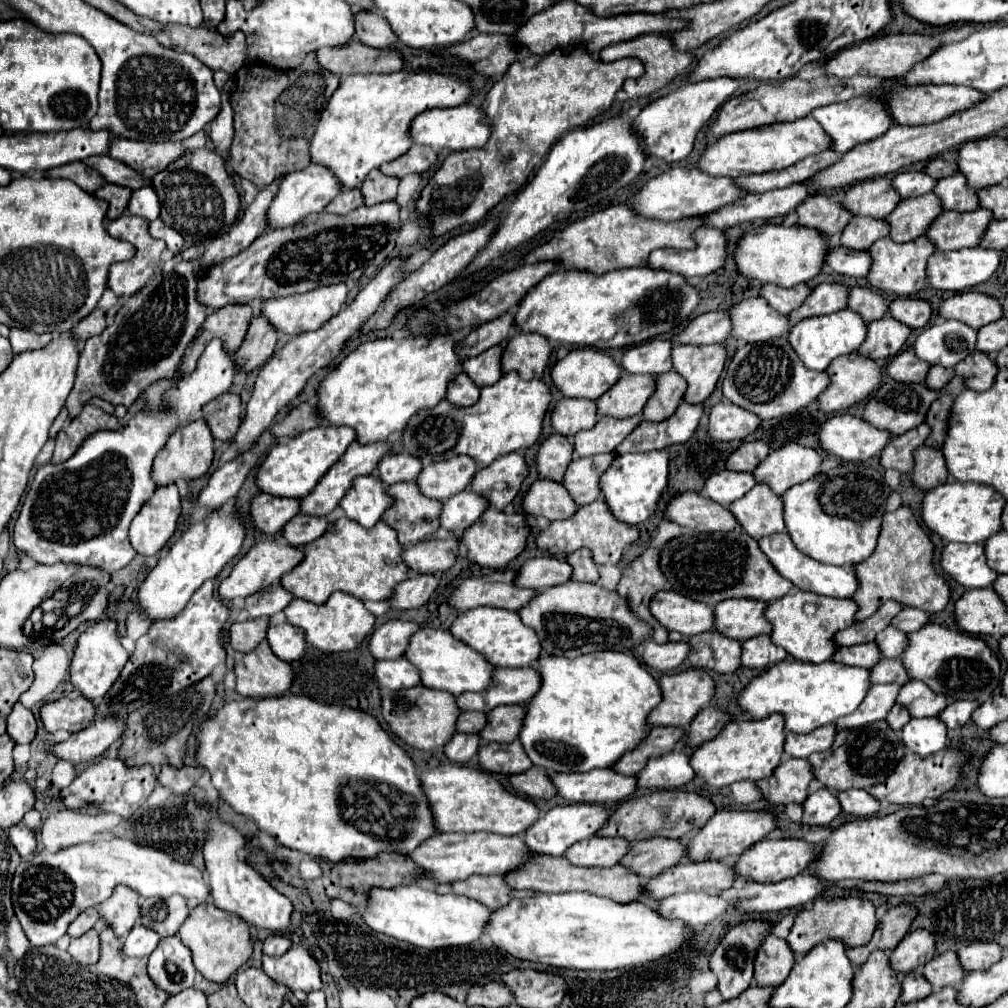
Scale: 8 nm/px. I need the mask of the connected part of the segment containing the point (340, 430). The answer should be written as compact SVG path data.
M320 426L314 430L306 430L286 442L276 444L266 460L260 464L258 472L258 486L262 492L270 492L274 496L288 496L288 498L304 498L308 496L318 480L340 460L346 448L356 440L354 428L346 426Z

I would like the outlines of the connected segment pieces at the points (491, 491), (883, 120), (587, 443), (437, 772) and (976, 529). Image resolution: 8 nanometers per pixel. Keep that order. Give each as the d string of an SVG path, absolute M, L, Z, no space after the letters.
M512 452L510 456L500 456L494 460L494 464L478 470L470 488L478 494L484 494L498 510L504 510L504 506L518 496L520 486L526 478L526 458L518 452Z
M860 96L860 98L848 100L848 102L814 108L812 116L826 130L826 134L832 138L830 150L840 152L840 154L846 154L856 144L862 144L862 142L868 142L868 140L882 136L892 126L892 118L890 118L886 106L874 96Z
M642 416L634 418L600 418L594 428L582 430L574 436L576 456L596 456L602 452L614 452L616 446L642 422Z
M442 764L420 776L424 792L430 800L436 828L440 832L494 832L494 834L522 834L540 816L534 802L504 788L496 776L472 766Z
M946 482L926 494L922 506L922 520L946 542L984 542L994 536L994 532L1002 530L1000 514L1004 504L1006 500L1002 498L1002 494L986 484Z

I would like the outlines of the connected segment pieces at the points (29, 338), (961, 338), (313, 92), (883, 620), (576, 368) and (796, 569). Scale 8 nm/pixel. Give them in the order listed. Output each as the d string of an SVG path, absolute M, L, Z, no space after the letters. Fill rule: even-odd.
M12 328L8 340L12 344L12 352L20 354L20 352L26 352L26 350L44 348L52 340L52 336L48 332L36 334L36 332L26 332L26 330L20 330L20 328Z
M940 320L916 338L914 352L928 364L950 368L976 352L976 334L976 328L970 328L960 320Z
M308 54L302 66L286 72L268 68L264 64L246 64L234 78L236 78L236 90L230 94L230 104L234 108L234 140L228 150L230 168L242 178L250 180L256 188L264 188L282 174L306 168L310 164L306 148L318 124L320 118L318 112L326 108L330 96L340 86L340 78L326 70L320 70L314 54Z
M890 600L886 604L880 606L880 610L870 616L868 620L864 622L856 622L854 626L846 628L846 630L840 630L836 634L836 644L838 646L852 646L852 644L864 644L864 642L872 642L874 636L878 632L882 632L882 628L888 628L890 626L890 620L902 610L902 604L898 604L896 600Z
M576 348L566 358L558 360L556 366L552 368L552 380L564 396L590 398L590 400L598 400L606 390L610 390L618 382L620 374L622 374L620 364L608 354L594 348Z
M786 530L778 532L774 536L764 536L762 540L758 540L758 544L760 544L762 552L770 558L770 562L776 566L776 570L802 590L832 596L832 598L850 598L858 590L858 578L854 576L852 568L834 566L834 564L832 566L818 564L818 560L812 560L810 556L806 556L806 554L798 552L798 548L794 548L794 542L790 540L790 534Z

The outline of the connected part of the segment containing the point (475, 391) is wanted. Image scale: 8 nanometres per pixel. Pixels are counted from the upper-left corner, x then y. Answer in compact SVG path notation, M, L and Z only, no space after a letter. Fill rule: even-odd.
M460 374L450 382L446 400L456 406L470 406L478 402L478 396L480 396L480 388L470 380L470 376Z

